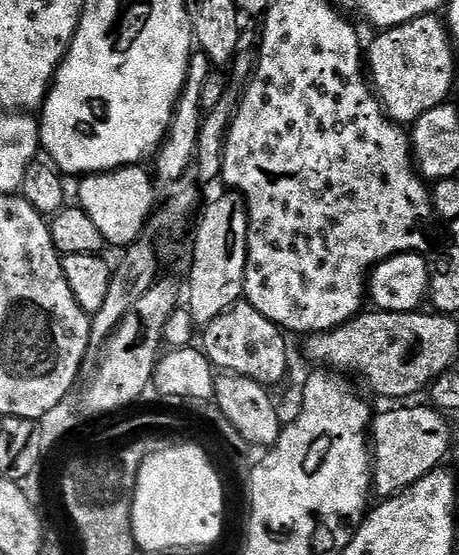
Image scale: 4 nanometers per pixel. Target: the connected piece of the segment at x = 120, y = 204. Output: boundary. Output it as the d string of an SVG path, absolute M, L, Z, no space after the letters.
M133 166L116 168L112 172L93 172L79 181L78 207L90 214L94 226L98 226L98 231L102 233L105 245L112 247L113 244L119 250L127 250L145 235L157 207L156 192L152 189L153 177L150 172L148 177L146 169L144 166Z

